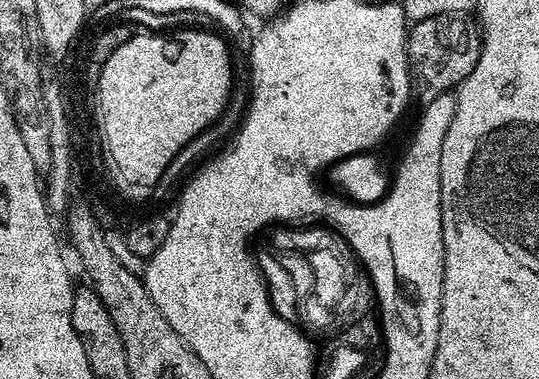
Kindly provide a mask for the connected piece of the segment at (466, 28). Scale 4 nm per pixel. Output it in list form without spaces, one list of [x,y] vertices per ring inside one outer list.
[[[438,17],[411,22],[408,30],[408,63],[418,86],[421,102],[433,101],[443,93],[455,90],[474,71],[480,54],[482,34],[468,19],[441,20]]]

